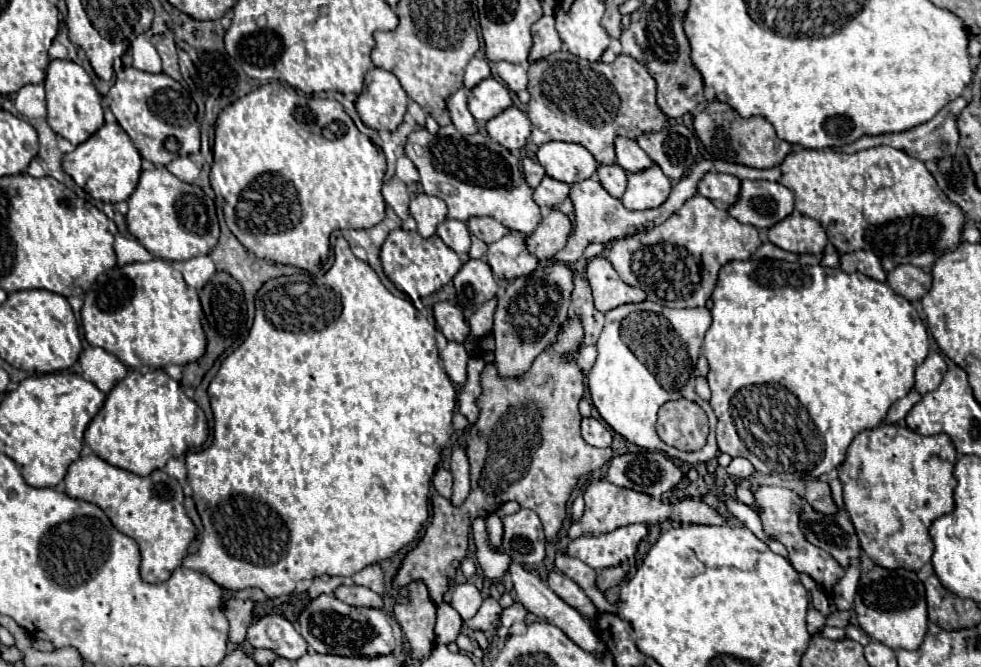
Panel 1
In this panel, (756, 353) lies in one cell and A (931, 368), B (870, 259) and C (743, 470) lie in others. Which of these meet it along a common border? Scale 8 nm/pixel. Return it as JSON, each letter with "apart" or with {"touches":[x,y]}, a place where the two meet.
{"A":{"touches":[916,368]},"B":{"touches":[871,277]},"C":{"touches":[748,461]}}

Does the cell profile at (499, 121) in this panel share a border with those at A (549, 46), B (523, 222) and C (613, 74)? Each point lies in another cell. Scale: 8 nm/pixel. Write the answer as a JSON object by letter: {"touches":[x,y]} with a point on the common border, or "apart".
{"A":"apart","B":{"touches":[499,143]},"C":{"touches":[530,121]}}

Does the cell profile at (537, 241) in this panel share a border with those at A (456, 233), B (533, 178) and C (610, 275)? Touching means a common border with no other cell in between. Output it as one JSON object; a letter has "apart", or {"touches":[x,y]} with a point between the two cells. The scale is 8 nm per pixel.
{"A":"apart","B":"apart","C":"apart"}

